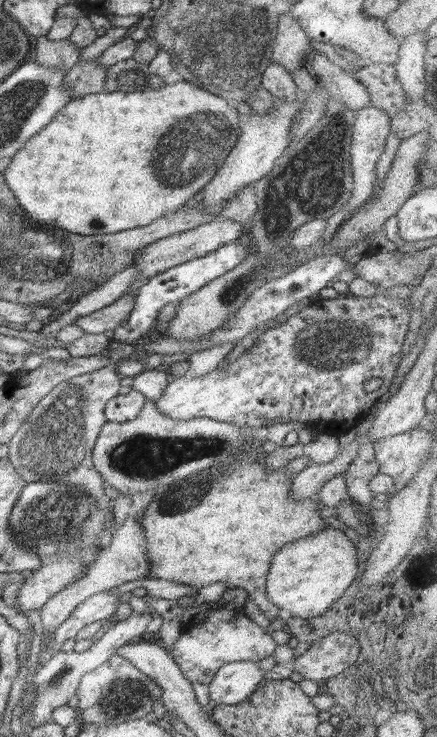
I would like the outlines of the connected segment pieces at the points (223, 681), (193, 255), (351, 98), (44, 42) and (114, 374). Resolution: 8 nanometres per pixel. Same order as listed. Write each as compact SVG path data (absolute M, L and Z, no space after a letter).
M232 662L222 665L209 684L209 700L214 706L238 704L246 700L260 684L264 671L257 662Z
M218 214L213 221L166 238L161 238L136 254L133 264L138 269L136 279L154 277L156 274L161 274L190 260L207 256L212 252L218 251L220 247L234 243L242 234L244 234L244 225L242 223L228 220L221 214Z
M312 49L306 56L304 66L308 74L318 76L323 82L328 89L330 101L338 99L353 111L371 106L366 87L322 52Z
M40 36L33 39L25 61L36 61L38 65L68 70L79 63L83 49L72 44L69 39L52 41Z
M100 368L62 381L46 396L22 423L7 444L8 456L17 473L27 482L60 480L64 486L76 486L92 502L108 501L102 475L93 463L93 448L100 428L106 422L104 408L120 395L122 376L116 369Z

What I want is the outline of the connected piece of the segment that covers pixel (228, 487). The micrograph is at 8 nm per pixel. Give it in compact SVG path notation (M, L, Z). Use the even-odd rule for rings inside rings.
M240 454L236 456L236 465L229 471L208 473L206 470L158 488L139 520L142 534L146 537L145 555L149 562L150 574L145 578L161 578L197 589L213 582L224 582L227 586L246 590L249 599L253 600L271 621L275 618L287 620L290 616L288 611L279 609L266 594L267 574L272 557L286 544L292 544L294 540L306 538L328 526L325 521L322 522L319 501L309 498L291 501L288 498L291 478L294 475L288 475L285 466L266 473L264 459L247 462L238 458Z

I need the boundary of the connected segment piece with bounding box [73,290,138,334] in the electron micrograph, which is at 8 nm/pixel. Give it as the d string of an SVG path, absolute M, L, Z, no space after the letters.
M138 290L132 294L126 292L114 304L88 314L88 316L80 316L74 320L73 324L78 325L84 333L89 334L102 334L107 330L114 330L126 321L130 312L134 310L136 296L138 296Z

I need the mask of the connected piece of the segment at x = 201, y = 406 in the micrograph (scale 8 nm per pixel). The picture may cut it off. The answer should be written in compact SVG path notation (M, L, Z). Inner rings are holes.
M394 286L394 288L388 288L388 290L379 290L376 296L372 298L355 297L354 295L342 296L331 300L322 300L311 303L308 307L302 309L302 311L293 314L291 318L288 318L287 322L278 326L278 328L271 328L264 332L259 338L257 343L253 344L250 349L246 349L242 355L240 355L228 371L220 373L218 368L206 376L184 376L176 380L170 380L167 387L162 394L162 398L155 402L158 411L162 415L175 418L176 420L190 420L191 418L211 418L218 422L231 422L239 424L241 427L254 427L258 430L263 430L267 426L267 420L274 422L290 422L296 420L296 422L303 422L310 426L312 429L321 430L324 434L332 434L339 437L345 433L354 431L357 424L360 424L371 413L372 408L377 404L378 400L391 388L393 379L395 378L396 369L400 362L400 351L402 344L409 330L410 316L409 306L406 304L406 300L410 300L411 295L415 288L412 286ZM370 378L380 378L382 385L378 390L373 392L364 391L364 382L370 380Z

